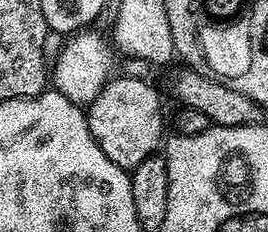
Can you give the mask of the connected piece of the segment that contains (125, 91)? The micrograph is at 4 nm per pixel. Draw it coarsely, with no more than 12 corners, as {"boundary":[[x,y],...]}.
{"boundary":[[113,77],[88,104],[104,156],[132,172],[163,145],[162,98]]}

